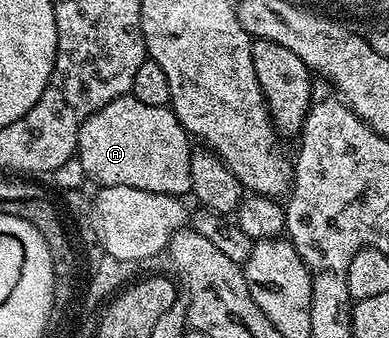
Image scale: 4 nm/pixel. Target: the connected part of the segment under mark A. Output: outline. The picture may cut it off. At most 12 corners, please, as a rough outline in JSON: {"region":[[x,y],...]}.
{"region":[[128,93],[83,122],[99,187],[183,197],[193,143],[170,106]]}

